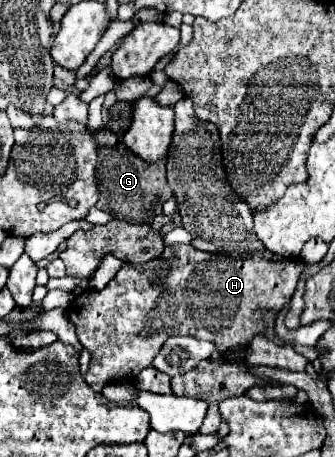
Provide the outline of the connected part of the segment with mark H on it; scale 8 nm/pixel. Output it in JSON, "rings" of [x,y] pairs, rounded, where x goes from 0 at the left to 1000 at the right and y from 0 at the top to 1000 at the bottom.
{"rings":[[[567,534],[496,538],[472,565],[436,578],[364,578],[352,604],[340,604],[310,635],[251,635],[203,670],[203,696],[227,713],[233,744],[275,779],[257,836],[275,845],[275,853],[299,858],[304,845],[334,832],[394,832],[418,810],[454,801],[454,788],[507,735],[579,735],[597,744],[621,744],[645,753],[663,775],[681,761],[746,753],[746,744],[770,726],[794,726],[794,735],[830,753],[818,726],[800,726],[788,718],[782,687],[794,678],[830,683],[872,652],[907,582],[913,578],[901,569],[842,565],[830,556],[806,556],[800,547],[764,551],[734,569],[699,569],[585,547]]]}

